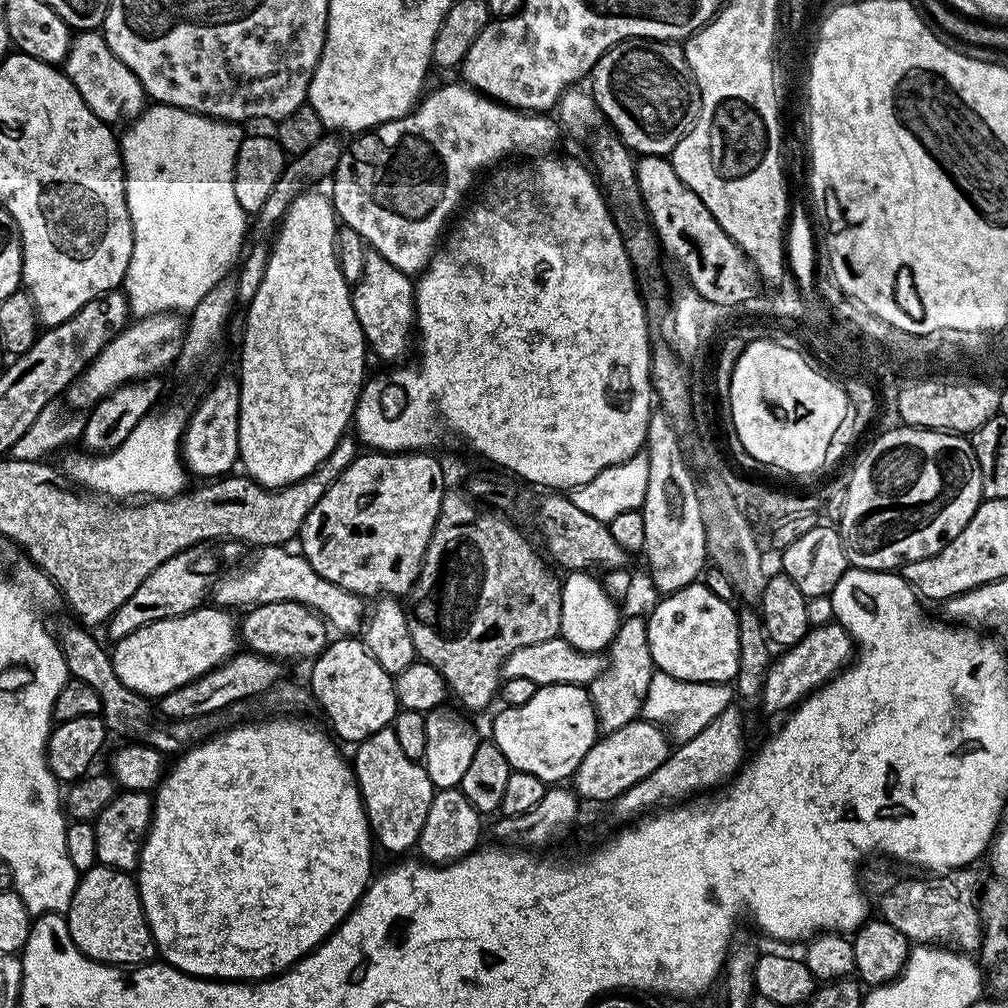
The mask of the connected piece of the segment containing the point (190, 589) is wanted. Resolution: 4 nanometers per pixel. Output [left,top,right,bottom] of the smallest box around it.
[106,545,222,640]

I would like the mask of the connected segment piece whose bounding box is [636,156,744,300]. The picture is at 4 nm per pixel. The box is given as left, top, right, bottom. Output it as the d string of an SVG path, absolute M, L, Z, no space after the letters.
M662 156L639 157L636 160L636 177L638 190L644 199L644 211L659 247L676 259L677 266L688 275L690 287L702 300L708 296L708 292L704 292L704 284L712 284L712 296L716 296L716 292L720 292L716 284L728 284L728 280L724 280L724 276L720 276L720 280L716 280L716 276L712 276L712 280L700 280L700 268L740 268L743 250L739 248L737 252L732 252L735 242L728 244L731 238L724 240L726 230L718 226L714 214L706 210L702 198L698 198L698 194L694 194L682 178L678 178L671 159Z

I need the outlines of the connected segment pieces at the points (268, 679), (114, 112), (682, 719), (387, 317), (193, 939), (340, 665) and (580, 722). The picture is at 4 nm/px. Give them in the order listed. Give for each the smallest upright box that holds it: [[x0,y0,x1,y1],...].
[[158,650,285,720],[62,30,146,126],[641,670,735,742],[352,251,416,362],[134,714,374,982],[310,639,398,742],[490,684,598,786]]

